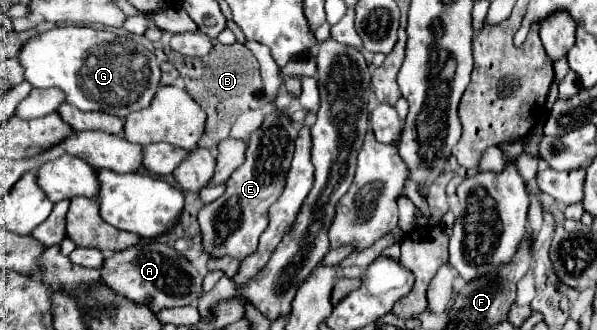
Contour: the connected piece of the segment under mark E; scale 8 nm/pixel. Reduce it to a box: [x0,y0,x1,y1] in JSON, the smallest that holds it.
[198,110,294,260]

